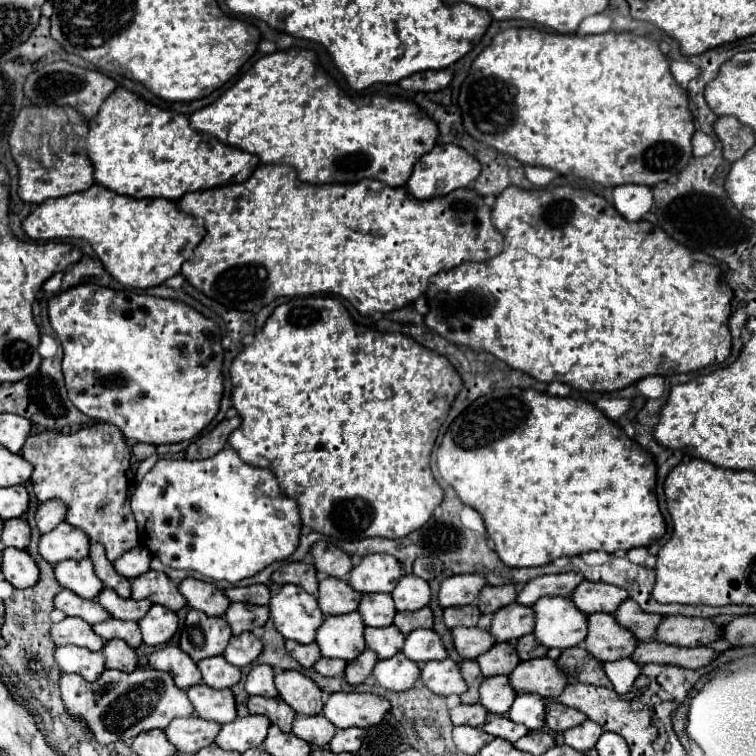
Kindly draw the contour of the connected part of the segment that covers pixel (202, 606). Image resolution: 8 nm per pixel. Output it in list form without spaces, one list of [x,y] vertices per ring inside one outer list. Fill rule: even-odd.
[[[187,578],[187,580],[183,580],[179,590],[187,598],[187,604],[191,608],[201,610],[207,616],[221,616],[221,614],[225,614],[227,606],[231,604],[231,600],[225,596],[225,592],[221,588],[217,588],[215,584],[207,584],[203,580]]]

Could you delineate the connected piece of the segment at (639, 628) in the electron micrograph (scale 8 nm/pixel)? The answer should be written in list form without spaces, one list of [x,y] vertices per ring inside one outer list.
[[[627,598],[615,612],[615,618],[619,620],[621,626],[625,626],[627,630],[631,630],[635,634],[635,638],[639,638],[641,642],[651,642],[655,638],[655,630],[661,622],[661,614],[647,614],[639,608],[639,604],[635,604],[635,600]]]

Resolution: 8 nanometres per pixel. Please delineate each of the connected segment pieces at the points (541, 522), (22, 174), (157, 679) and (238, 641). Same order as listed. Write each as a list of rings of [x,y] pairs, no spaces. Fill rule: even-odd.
[[[513,390],[513,394],[505,398],[493,398],[493,396],[483,396],[475,400],[471,406],[461,412],[455,422],[449,426],[447,434],[443,436],[443,442],[437,450],[437,466],[441,476],[455,488],[459,498],[473,506],[485,520],[487,534],[495,542],[495,550],[499,558],[513,568],[523,568],[523,566],[543,566],[547,562],[553,562],[555,558],[561,556],[575,556],[591,550],[605,550],[609,554],[617,550],[631,550],[639,546],[649,546],[653,544],[659,536],[667,532],[665,518],[659,510],[657,496],[653,494],[653,488],[657,484],[657,466],[653,456],[643,450],[635,440],[631,440],[623,428],[619,428],[613,420],[609,420],[599,408],[595,408],[591,402],[585,400],[575,400],[575,398],[557,398],[557,396],[547,396],[539,394],[535,390]]]
[[[23,106],[13,122],[9,146],[19,166],[19,196],[25,202],[41,204],[47,198],[83,192],[95,184],[93,166],[85,150],[87,130],[87,118],[71,110],[71,106]]]
[[[139,668],[135,672],[105,670],[97,682],[87,682],[79,674],[63,674],[61,694],[67,712],[85,720],[99,744],[131,740],[143,730],[165,730],[171,720],[179,716],[193,716],[187,692],[175,686],[171,674],[153,668]]]
[[[243,632],[239,636],[233,636],[229,640],[229,646],[225,650],[225,658],[227,662],[243,668],[251,662],[255,662],[255,658],[261,654],[261,642],[259,638],[255,638],[251,632]]]

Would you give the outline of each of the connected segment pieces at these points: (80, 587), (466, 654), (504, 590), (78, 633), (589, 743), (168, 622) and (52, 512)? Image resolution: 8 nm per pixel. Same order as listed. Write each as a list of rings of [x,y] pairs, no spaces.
[[[91,558],[83,560],[63,560],[55,564],[55,576],[63,588],[73,590],[81,598],[93,600],[99,590],[103,590],[103,582],[99,582]]]
[[[477,626],[453,628],[453,638],[455,638],[457,652],[467,660],[475,660],[495,644],[495,638],[491,638],[491,632],[487,628],[477,628]]]
[[[503,584],[503,586],[485,586],[479,594],[479,610],[483,614],[493,614],[495,610],[515,602],[517,598],[517,586],[515,584]]]
[[[65,618],[57,624],[51,626],[51,638],[55,640],[57,646],[65,646],[65,644],[75,644],[75,646],[85,646],[89,650],[103,650],[105,642],[103,638],[99,638],[91,626],[87,622],[83,622],[81,618]]]
[[[585,720],[583,724],[573,726],[571,730],[563,732],[565,744],[569,744],[571,748],[575,748],[579,752],[587,752],[587,750],[595,748],[601,734],[603,734],[603,728],[593,720]]]
[[[153,604],[145,618],[139,620],[143,642],[151,646],[159,646],[171,640],[171,636],[177,632],[179,616],[173,610],[167,610],[165,606]]]
[[[47,500],[37,510],[37,516],[35,516],[37,528],[41,530],[41,534],[51,532],[55,526],[65,522],[65,514],[67,514],[67,508],[63,506],[63,502],[59,502],[59,500]]]

